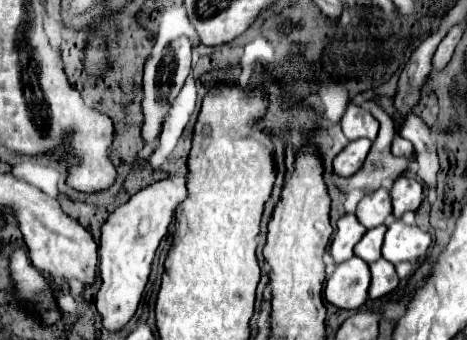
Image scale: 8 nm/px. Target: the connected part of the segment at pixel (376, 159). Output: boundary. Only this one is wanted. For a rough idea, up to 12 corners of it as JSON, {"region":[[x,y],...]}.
{"region":[[368,101],[380,121],[362,169],[336,179],[340,191],[374,191],[386,177],[396,179],[408,159],[390,155],[394,123],[380,103]]}

